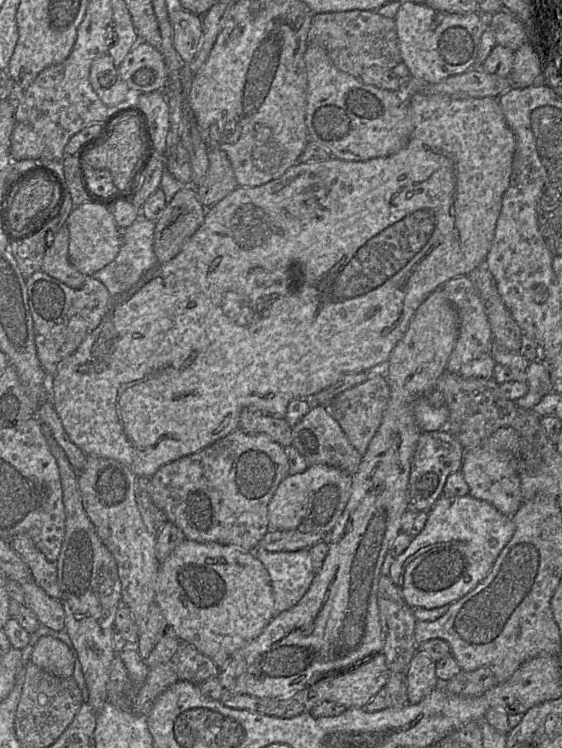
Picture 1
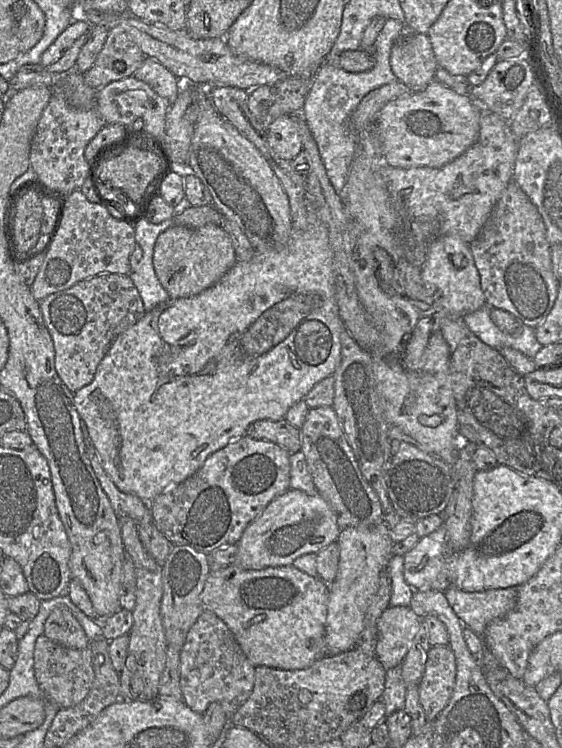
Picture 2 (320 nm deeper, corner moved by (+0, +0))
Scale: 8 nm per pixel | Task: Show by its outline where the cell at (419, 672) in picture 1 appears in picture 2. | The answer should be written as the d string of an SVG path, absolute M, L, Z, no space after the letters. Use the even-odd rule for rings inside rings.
M447 645L431 646L419 682L419 701L429 722L436 720L449 702L456 680L454 652Z

